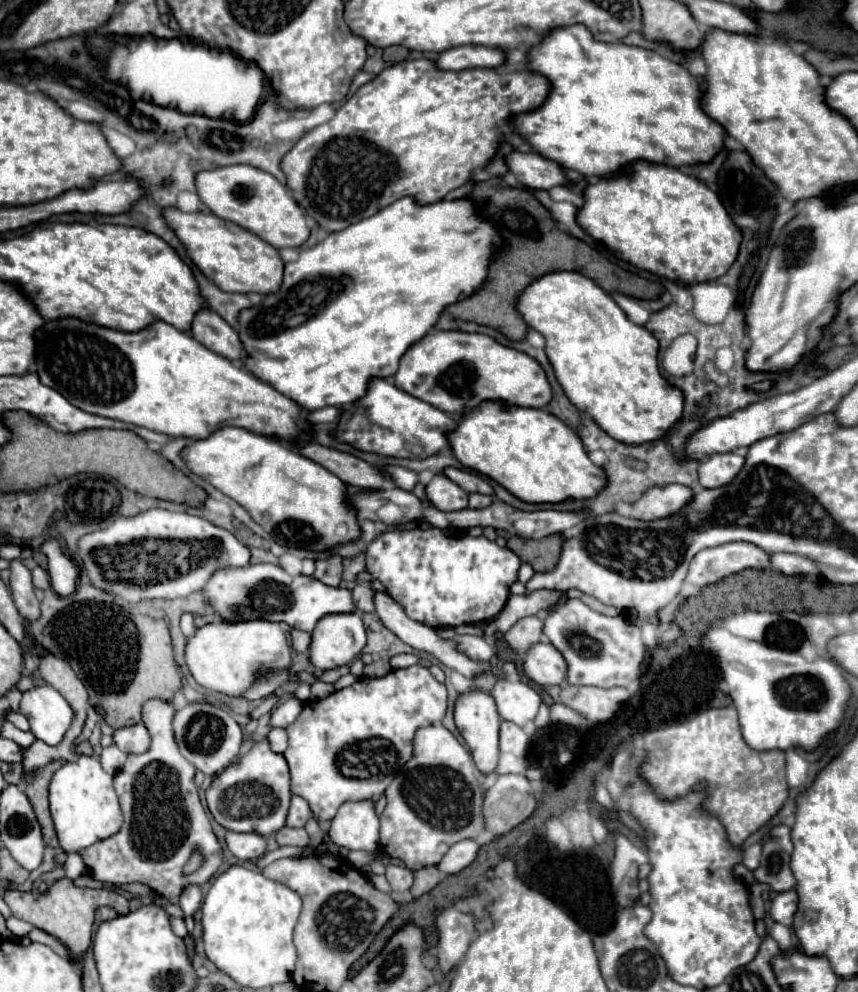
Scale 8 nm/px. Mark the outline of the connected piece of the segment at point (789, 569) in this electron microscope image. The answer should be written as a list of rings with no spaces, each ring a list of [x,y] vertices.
[[[774,554],[770,558],[772,558],[772,566],[786,576],[802,576],[816,572],[816,564],[810,558],[798,554]]]

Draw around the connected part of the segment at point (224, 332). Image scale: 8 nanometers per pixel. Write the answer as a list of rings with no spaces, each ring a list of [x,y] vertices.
[[[208,306],[196,312],[190,334],[212,352],[228,360],[240,360],[240,338],[236,338],[236,330]]]

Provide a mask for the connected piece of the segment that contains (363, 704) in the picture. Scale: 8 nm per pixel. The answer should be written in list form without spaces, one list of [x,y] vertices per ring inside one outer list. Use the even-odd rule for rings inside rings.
[[[410,666],[392,670],[384,678],[360,678],[352,686],[330,694],[324,700],[306,702],[300,716],[286,728],[288,748],[284,758],[290,766],[292,794],[302,796],[316,820],[332,820],[338,806],[348,800],[372,800],[384,794],[396,772],[412,758],[412,738],[420,726],[440,724],[448,706],[446,686],[436,682],[428,668]]]

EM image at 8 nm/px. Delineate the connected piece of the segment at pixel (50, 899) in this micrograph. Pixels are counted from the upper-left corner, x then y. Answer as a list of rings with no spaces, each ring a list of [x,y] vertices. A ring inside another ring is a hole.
[[[62,878],[52,884],[48,894],[40,894],[36,902],[32,902],[32,892],[14,892],[6,890],[4,902],[12,910],[12,914],[24,922],[30,922],[34,928],[40,928],[48,932],[50,936],[58,938],[68,950],[70,950],[70,964],[76,970],[76,974],[82,974],[82,958],[90,946],[92,938],[92,924],[94,924],[94,912],[100,906],[110,906],[118,914],[128,914],[128,900],[114,890],[92,890],[92,888],[78,888],[72,880]]]

